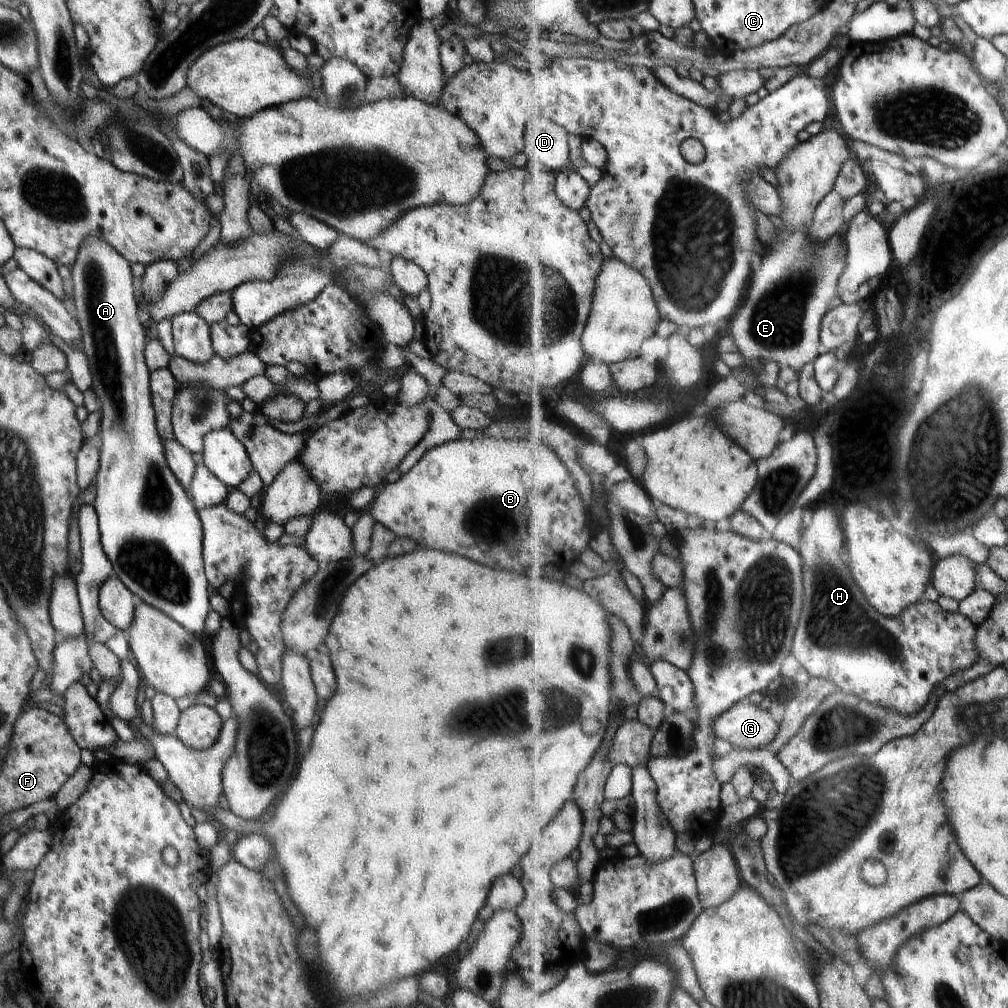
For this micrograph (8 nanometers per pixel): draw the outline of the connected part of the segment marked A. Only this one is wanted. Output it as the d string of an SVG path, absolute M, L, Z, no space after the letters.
M92 236L82 242L71 269L73 292L70 296L74 299L77 321L82 329L81 350L88 357L93 378L91 389L102 403L99 430L102 448L93 505L102 550L110 560L114 574L132 594L140 596L144 602L164 612L180 626L200 636L211 609L207 591L209 582L203 565L203 530L191 497L168 468L163 442L156 432L149 385L151 372L148 372L144 354L148 338L138 321L139 305L134 294L131 263L108 242Z

